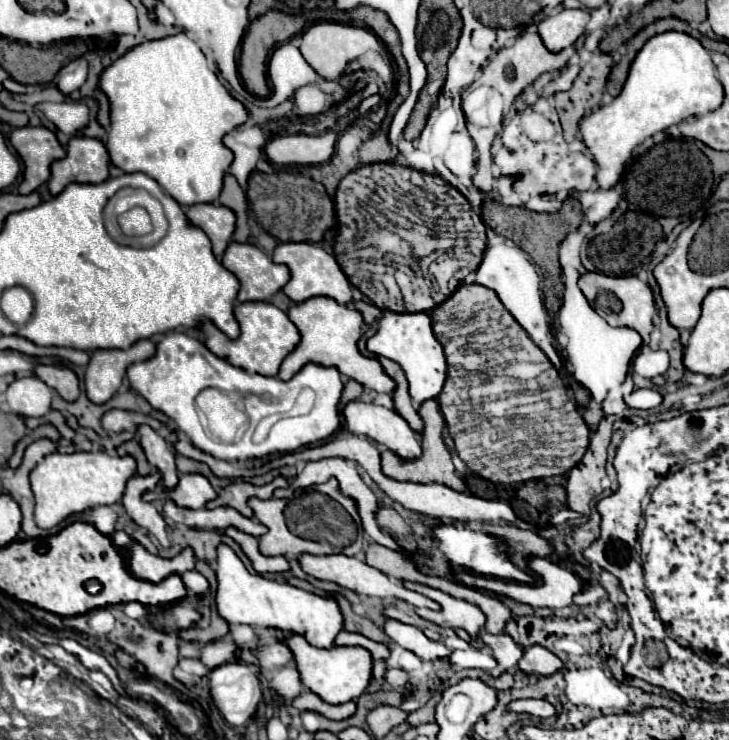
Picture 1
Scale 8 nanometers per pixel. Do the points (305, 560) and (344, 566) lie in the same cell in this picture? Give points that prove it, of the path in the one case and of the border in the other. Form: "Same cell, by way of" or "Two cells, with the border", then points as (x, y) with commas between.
Same cell, by way of (324, 562)

